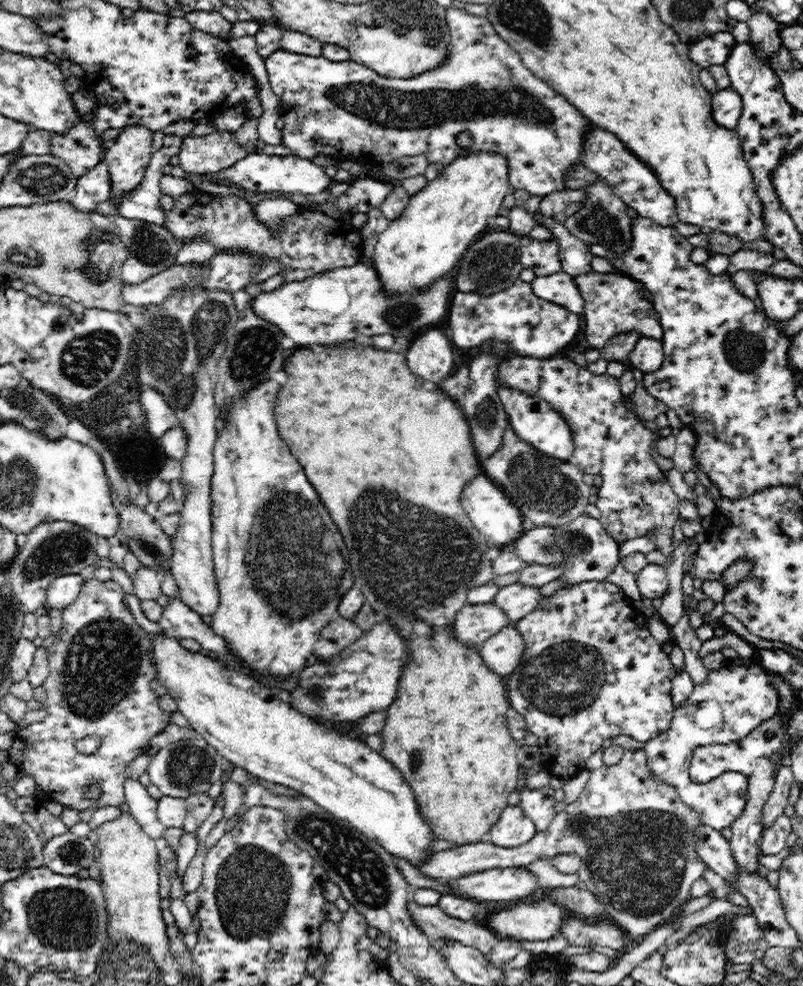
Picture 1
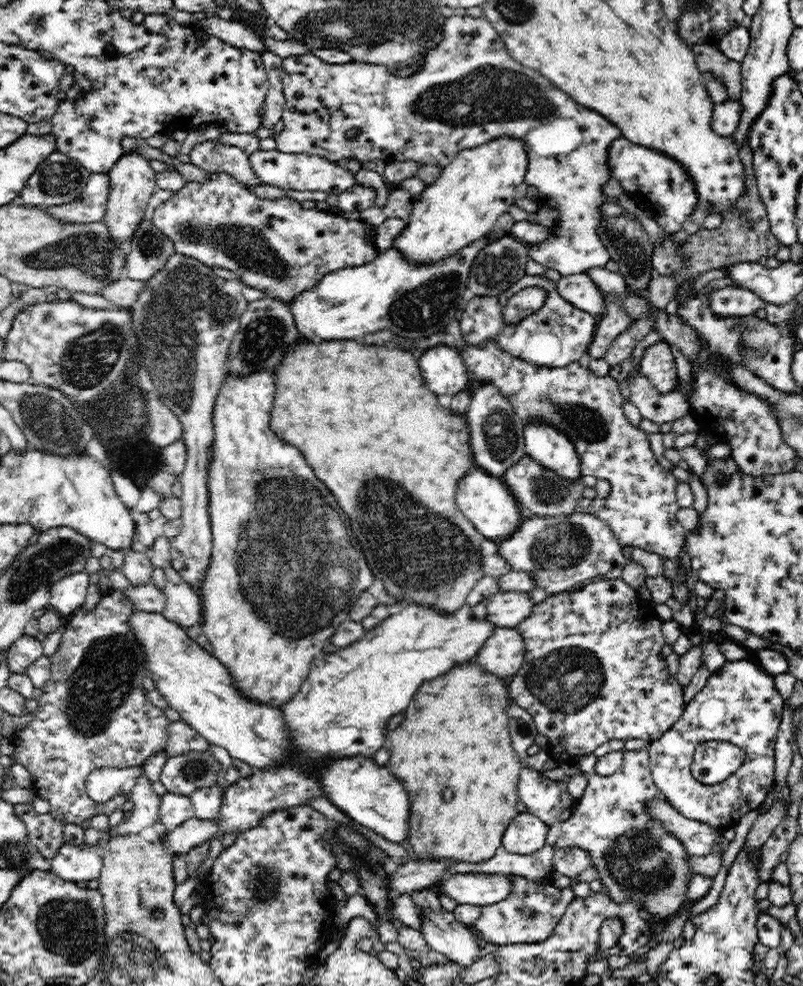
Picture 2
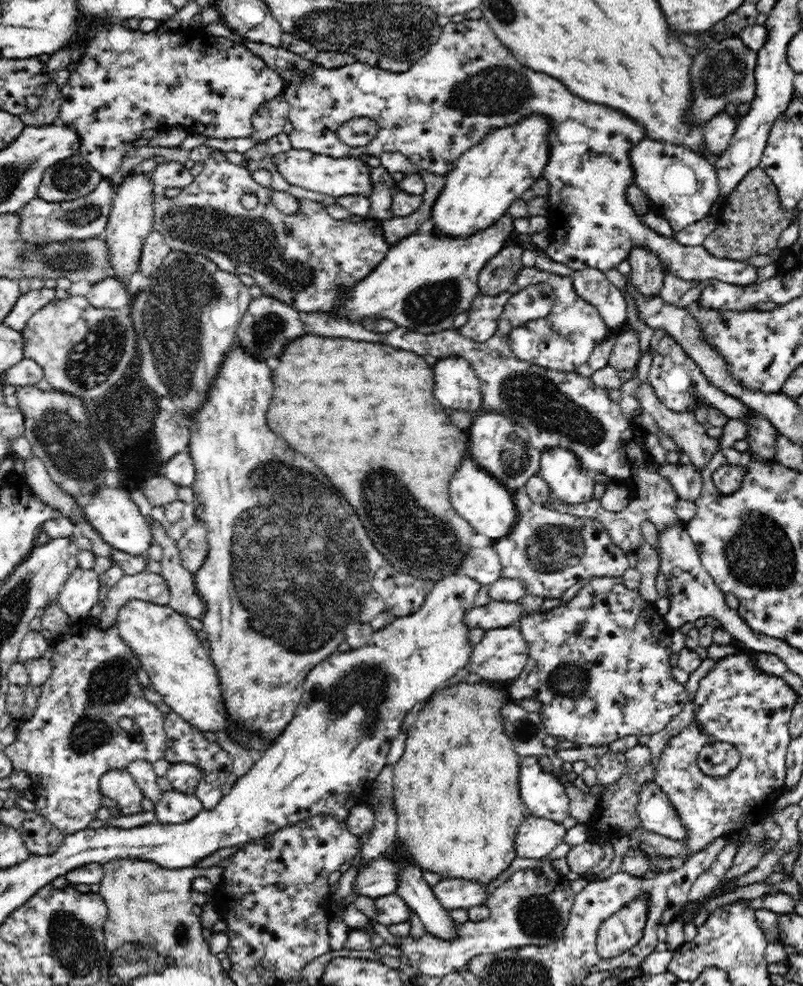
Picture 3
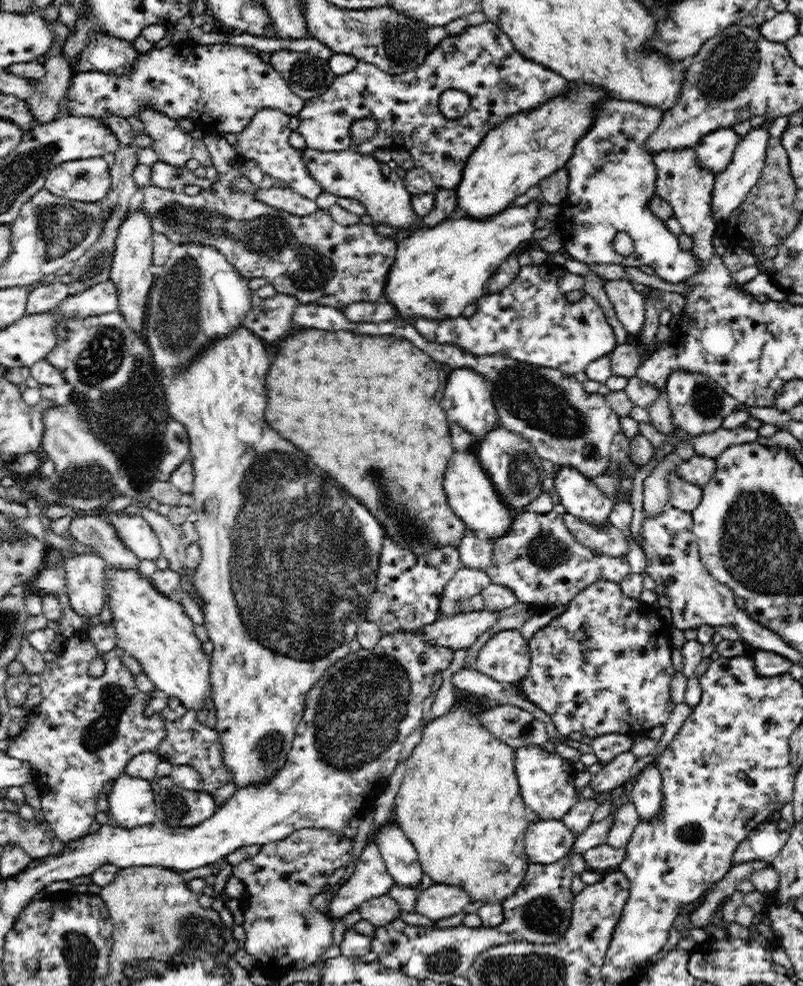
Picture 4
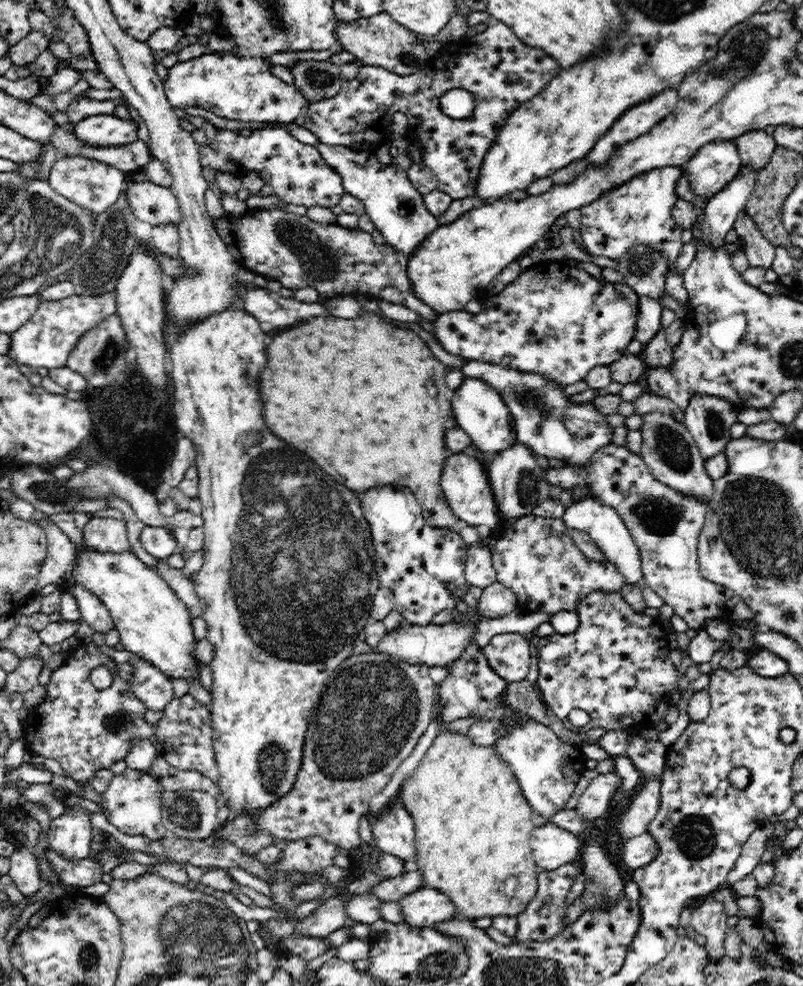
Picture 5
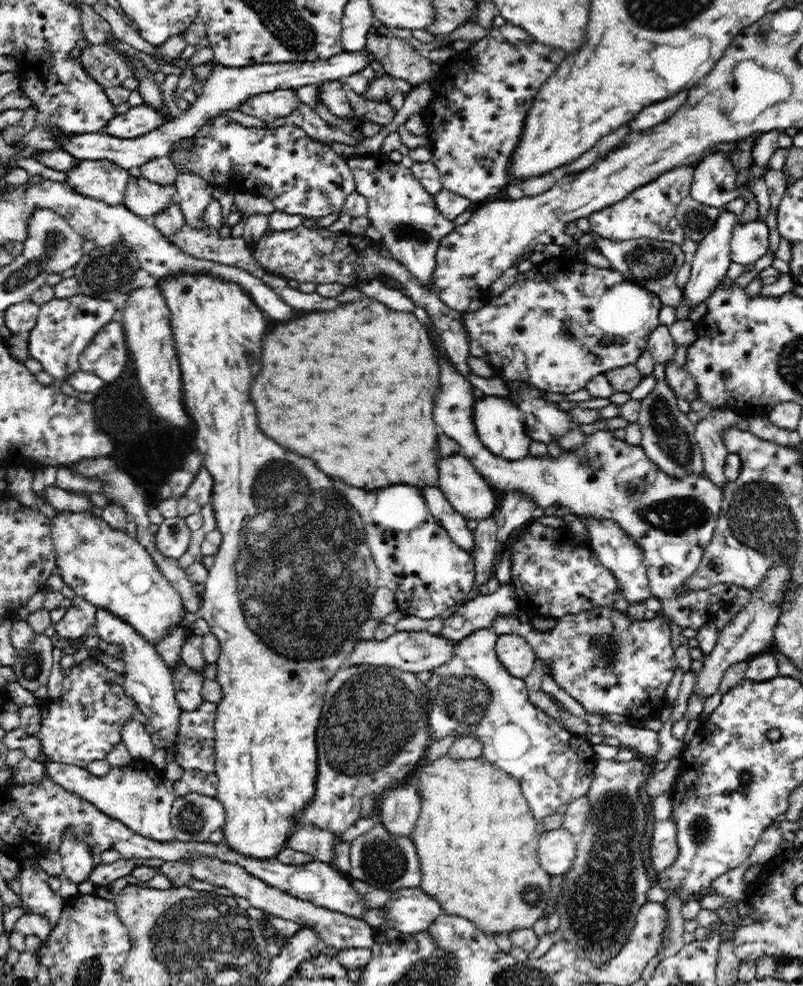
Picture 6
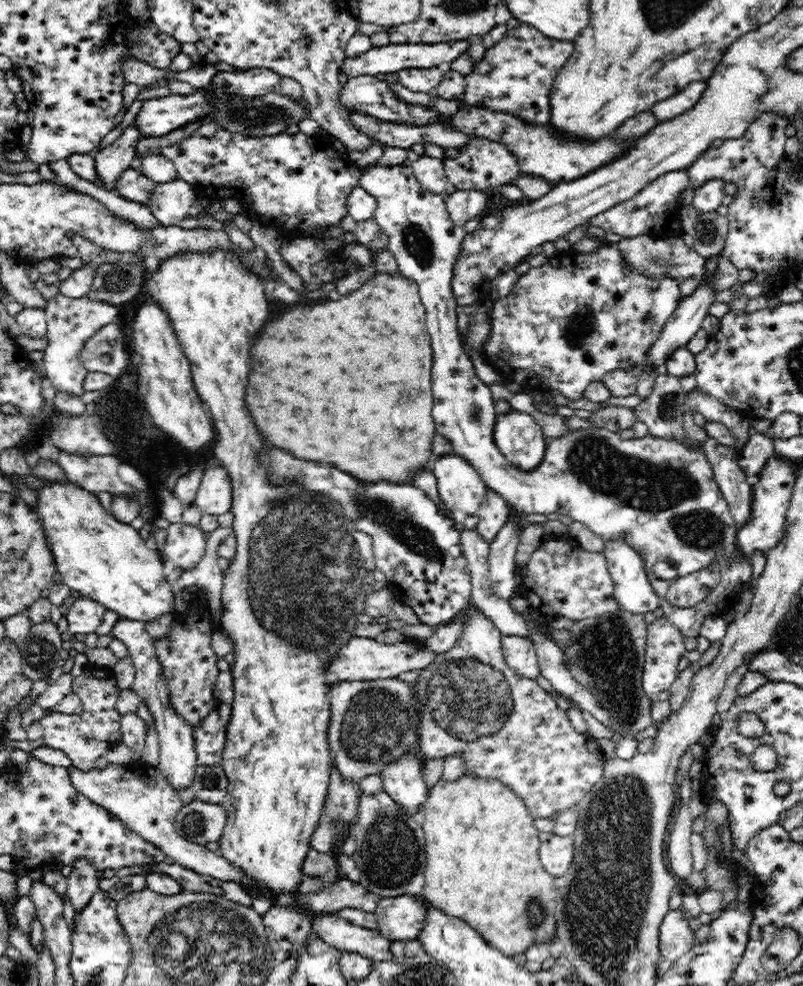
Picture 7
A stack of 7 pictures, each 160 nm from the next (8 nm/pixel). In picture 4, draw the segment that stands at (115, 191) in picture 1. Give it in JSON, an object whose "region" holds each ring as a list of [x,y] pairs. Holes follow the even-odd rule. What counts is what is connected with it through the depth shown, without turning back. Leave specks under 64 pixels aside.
{"region":[[[130,209],[116,235],[112,257],[110,279],[117,288],[119,312],[124,315],[126,323],[138,334],[142,334],[142,322],[145,321],[147,312],[147,296],[155,281],[155,276],[150,271],[153,265],[152,234],[150,217],[140,212],[140,209]]]}

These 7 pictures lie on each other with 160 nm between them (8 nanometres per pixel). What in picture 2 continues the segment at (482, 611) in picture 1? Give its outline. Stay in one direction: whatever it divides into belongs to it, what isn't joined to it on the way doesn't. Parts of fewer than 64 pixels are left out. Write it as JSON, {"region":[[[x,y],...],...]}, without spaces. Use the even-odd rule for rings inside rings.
{"region":[[[410,603],[392,610],[386,620],[371,630],[366,630],[364,636],[350,646],[338,648],[333,653],[318,654],[313,658],[311,670],[300,691],[282,708],[285,728],[288,729],[288,754],[285,755],[284,762],[262,769],[254,767],[254,773],[248,778],[239,779],[228,786],[220,806],[220,822],[194,816],[174,828],[174,832],[170,832],[164,840],[166,846],[170,844],[172,848],[170,855],[184,854],[188,852],[188,848],[194,848],[212,836],[220,840],[218,836],[224,836],[228,832],[244,833],[248,829],[255,829],[264,818],[268,818],[268,814],[274,814],[277,810],[308,805],[316,797],[327,798],[327,795],[323,794],[323,768],[332,760],[356,756],[373,758],[378,748],[386,744],[386,722],[394,714],[405,710],[425,682],[446,676],[456,665],[472,660],[484,646],[486,639],[492,636],[492,632],[494,628],[478,622],[470,606],[446,612],[424,607],[424,604]]]}

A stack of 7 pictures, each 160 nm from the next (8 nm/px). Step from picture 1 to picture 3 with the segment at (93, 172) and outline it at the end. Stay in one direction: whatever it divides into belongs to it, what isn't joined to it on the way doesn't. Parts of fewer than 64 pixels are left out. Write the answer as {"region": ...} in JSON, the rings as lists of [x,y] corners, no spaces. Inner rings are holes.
{"region":[[[107,178],[100,180],[95,189],[92,194],[69,202],[46,202],[36,196],[18,212],[22,241],[32,245],[43,245],[52,241],[106,238],[107,222],[114,204],[114,189]]]}

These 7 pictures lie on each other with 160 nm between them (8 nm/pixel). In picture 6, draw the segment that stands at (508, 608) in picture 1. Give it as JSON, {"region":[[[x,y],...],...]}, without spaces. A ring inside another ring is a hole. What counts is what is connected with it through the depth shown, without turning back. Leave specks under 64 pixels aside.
{"region":[[[396,631],[384,640],[358,640],[354,644],[354,650],[348,656],[346,665],[396,667],[398,670],[417,674],[418,672],[424,672],[424,670],[434,670],[448,662],[452,658],[454,648],[455,643],[440,634],[435,635],[428,633],[428,631]]]}

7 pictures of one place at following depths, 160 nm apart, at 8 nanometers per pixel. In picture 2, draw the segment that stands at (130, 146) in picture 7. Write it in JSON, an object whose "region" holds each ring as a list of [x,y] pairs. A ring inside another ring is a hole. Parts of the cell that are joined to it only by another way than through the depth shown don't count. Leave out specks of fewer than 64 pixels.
{"region":[[[52,153],[36,167],[35,173],[28,178],[23,193],[19,196],[20,200],[32,207],[40,208],[67,204],[81,196],[91,174],[92,171],[84,168],[76,159],[64,153]]]}

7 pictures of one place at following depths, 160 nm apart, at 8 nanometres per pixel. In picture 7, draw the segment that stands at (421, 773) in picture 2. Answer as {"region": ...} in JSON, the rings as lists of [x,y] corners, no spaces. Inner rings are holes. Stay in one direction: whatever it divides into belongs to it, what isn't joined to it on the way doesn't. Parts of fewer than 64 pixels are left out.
{"region":[[[466,773],[455,781],[440,779],[429,790],[420,811],[427,858],[422,897],[448,916],[464,920],[490,946],[510,958],[522,954],[535,942],[550,946],[557,932],[555,878],[541,863],[539,830],[522,798],[500,781],[484,780]]]}

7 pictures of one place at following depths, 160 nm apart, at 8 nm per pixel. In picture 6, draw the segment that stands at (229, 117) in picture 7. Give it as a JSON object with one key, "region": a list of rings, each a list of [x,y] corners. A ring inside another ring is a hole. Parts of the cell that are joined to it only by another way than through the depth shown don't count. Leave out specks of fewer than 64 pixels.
{"region":[[[145,105],[131,107],[128,112],[118,113],[103,132],[116,138],[138,138],[159,129],[170,121],[170,118],[169,112],[163,114],[162,111],[156,111],[156,108]]]}

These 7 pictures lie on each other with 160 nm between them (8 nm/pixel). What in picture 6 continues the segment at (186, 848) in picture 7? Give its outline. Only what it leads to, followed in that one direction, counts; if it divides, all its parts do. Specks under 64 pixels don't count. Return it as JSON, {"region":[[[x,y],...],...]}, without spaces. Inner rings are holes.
{"region":[[[48,761],[43,764],[44,774],[56,784],[63,786],[68,792],[77,794],[80,798],[91,802],[100,812],[110,818],[124,824],[141,837],[146,837],[158,842],[170,842],[176,839],[176,833],[171,824],[172,803],[178,798],[172,787],[173,782],[165,777],[163,771],[153,767],[152,763],[144,761],[132,761],[126,766],[112,766],[110,772],[104,777],[94,776],[87,768],[80,768],[61,762]],[[196,858],[196,860],[184,860],[183,862],[188,863],[192,867],[192,874],[198,880],[208,882],[208,884],[213,884],[214,886],[228,888],[234,895],[249,900],[250,906],[254,906],[254,908],[260,908],[265,912],[286,920],[293,920],[300,924],[300,926],[306,925],[306,927],[310,927],[317,934],[317,937],[320,938],[322,946],[332,947],[337,951],[341,951],[349,948],[370,949],[375,944],[374,928],[370,927],[363,919],[328,910],[324,907],[316,906],[307,900],[296,898],[252,876],[242,866],[224,860],[216,860],[215,858]]]}

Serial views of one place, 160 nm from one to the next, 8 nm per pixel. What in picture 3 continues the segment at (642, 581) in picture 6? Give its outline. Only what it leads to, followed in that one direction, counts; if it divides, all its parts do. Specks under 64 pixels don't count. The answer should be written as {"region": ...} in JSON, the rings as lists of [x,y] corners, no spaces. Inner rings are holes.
{"region":[[[558,448],[542,451],[539,467],[552,498],[572,505],[596,500],[592,492],[596,482],[574,453]]]}

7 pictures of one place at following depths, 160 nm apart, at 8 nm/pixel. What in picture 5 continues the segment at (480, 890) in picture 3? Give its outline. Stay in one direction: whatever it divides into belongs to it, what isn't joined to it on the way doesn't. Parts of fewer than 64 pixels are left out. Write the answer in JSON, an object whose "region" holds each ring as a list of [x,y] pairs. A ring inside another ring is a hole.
{"region":[[[420,887],[400,898],[401,912],[406,924],[416,927],[433,927],[456,915],[452,901],[446,893],[430,887]]]}

